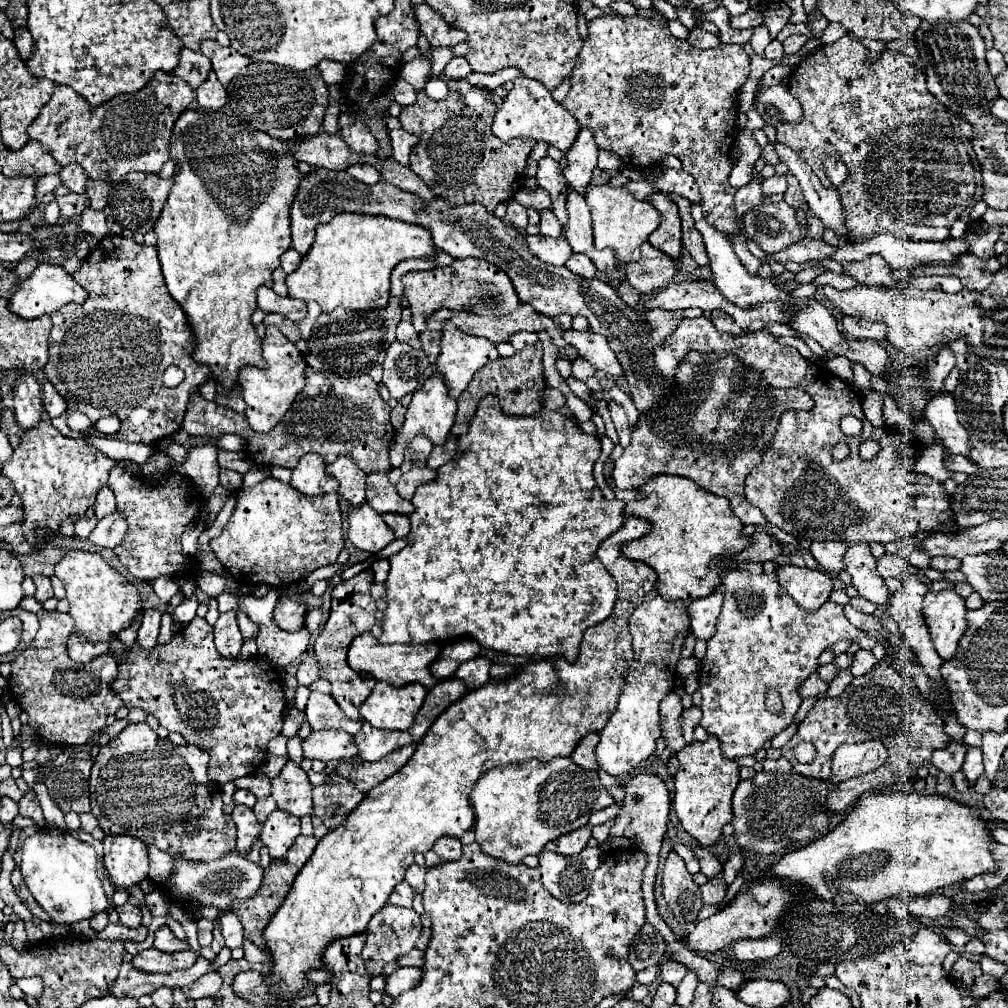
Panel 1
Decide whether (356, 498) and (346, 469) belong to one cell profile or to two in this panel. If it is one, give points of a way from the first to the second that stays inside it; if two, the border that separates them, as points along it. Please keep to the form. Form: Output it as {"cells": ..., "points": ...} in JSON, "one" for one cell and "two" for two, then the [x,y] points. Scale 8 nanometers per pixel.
{"cells":"one","points":[[359,497]]}

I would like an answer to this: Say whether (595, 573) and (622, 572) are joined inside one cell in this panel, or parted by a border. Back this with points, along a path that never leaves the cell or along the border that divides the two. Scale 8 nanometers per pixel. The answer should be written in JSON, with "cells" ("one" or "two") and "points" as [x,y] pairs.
{"cells":"two","points":[[611,612],[617,601],[618,586],[613,576],[607,572],[603,563],[599,560],[597,550],[603,540],[608,539],[609,536],[615,533]]}

